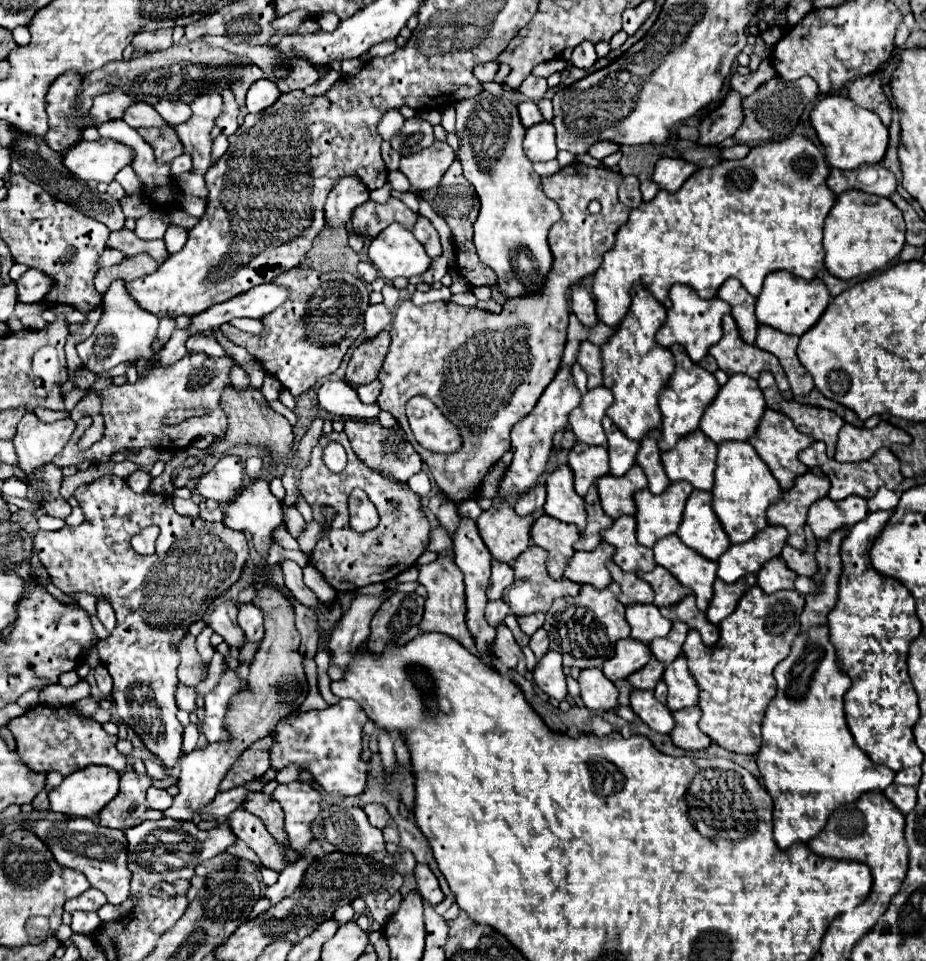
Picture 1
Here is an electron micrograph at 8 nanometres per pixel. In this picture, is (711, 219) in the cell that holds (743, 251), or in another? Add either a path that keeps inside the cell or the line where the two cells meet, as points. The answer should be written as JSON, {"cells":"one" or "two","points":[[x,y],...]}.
{"cells":"one","points":[[739,253],[735,241]]}

